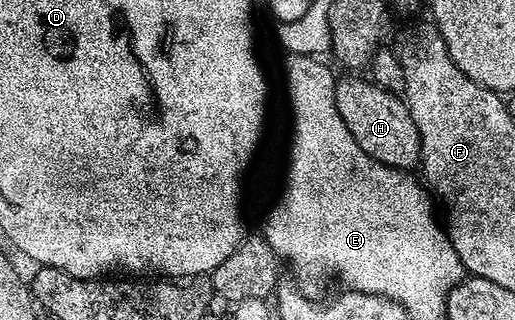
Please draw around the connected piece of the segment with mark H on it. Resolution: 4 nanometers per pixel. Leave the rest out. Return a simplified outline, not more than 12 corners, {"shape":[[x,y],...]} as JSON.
{"shape":[[370,78],[333,87],[337,113],[376,163],[411,169],[419,130]]}

